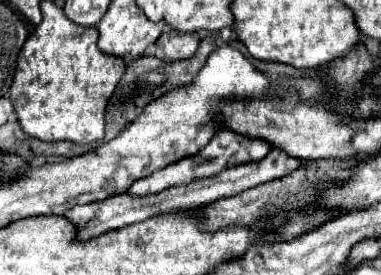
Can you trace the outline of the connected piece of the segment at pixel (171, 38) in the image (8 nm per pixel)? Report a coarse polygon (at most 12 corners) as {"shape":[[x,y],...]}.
{"shape":[[167,31],[155,43],[155,57],[167,63],[193,57],[195,35]]}

